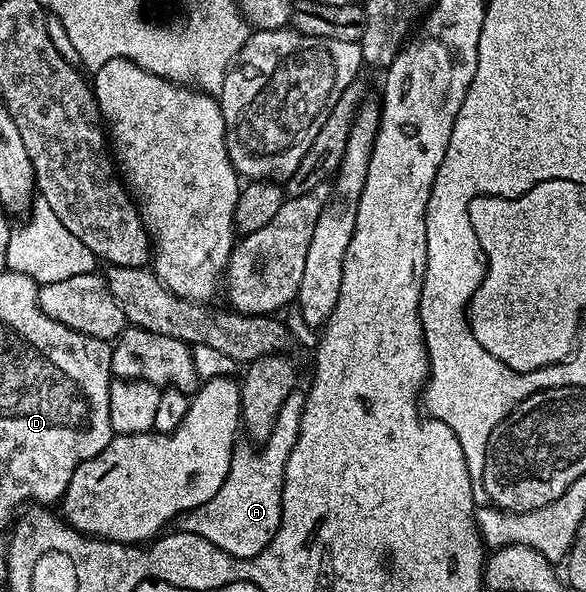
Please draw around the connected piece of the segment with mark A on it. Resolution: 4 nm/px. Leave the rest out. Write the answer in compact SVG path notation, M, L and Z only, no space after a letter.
M283 411L276 419L269 438L254 449L235 448L228 475L223 477L220 491L198 509L191 509L181 518L181 528L188 533L199 533L216 547L233 557L255 557L268 547L282 522L282 484L288 455L298 436L298 417Z

